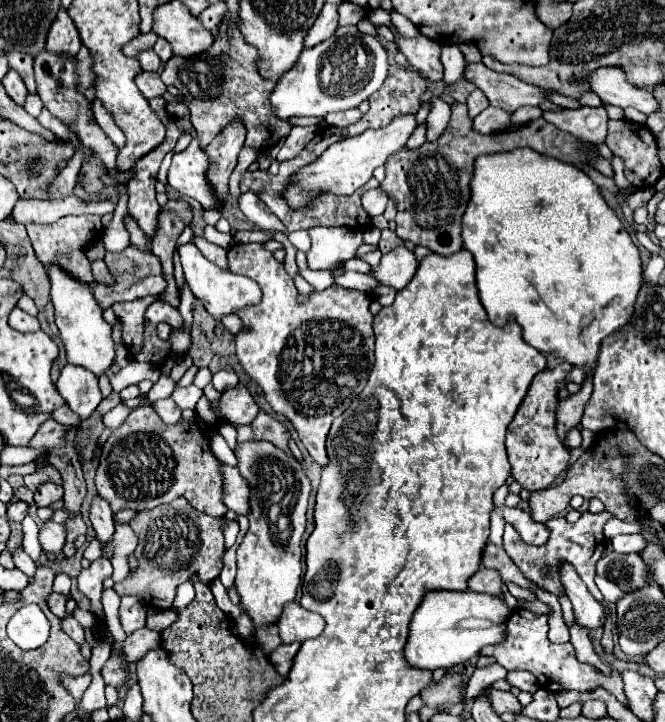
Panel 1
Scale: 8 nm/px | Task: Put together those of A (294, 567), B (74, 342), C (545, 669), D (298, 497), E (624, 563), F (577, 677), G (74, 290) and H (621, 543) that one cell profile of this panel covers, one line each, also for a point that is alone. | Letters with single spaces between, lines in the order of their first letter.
A D
B G
C F
E
H

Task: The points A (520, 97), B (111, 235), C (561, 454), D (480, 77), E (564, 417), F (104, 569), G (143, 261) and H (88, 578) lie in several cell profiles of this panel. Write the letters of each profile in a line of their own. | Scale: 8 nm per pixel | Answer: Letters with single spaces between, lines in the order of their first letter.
A D
B
C
E
F H
G

